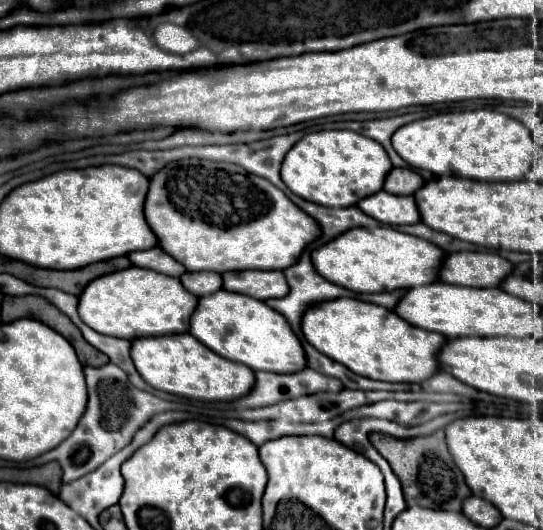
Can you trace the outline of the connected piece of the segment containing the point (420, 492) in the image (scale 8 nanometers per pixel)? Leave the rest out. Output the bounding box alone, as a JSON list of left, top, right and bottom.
[370,431,470,511]

